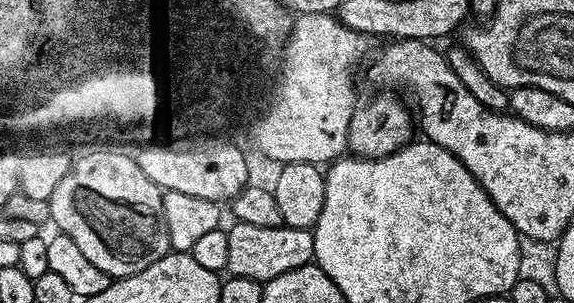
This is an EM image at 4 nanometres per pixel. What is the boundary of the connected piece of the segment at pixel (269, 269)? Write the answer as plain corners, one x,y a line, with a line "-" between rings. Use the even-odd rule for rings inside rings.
235,222
232,225
232,228
226,229
229,238
226,271
230,275
266,282
277,278
277,274
297,270
297,266
305,266
315,259
315,233
312,229
289,228
284,223
277,226
249,226

